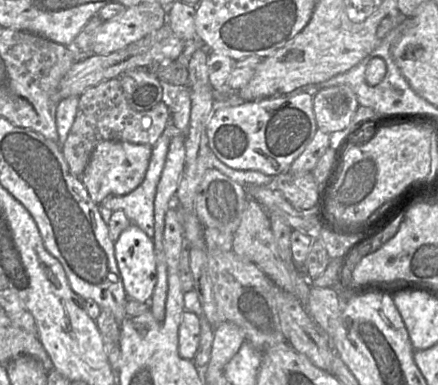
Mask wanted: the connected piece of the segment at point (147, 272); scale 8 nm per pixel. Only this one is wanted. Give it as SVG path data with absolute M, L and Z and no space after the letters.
M131 223L115 241L115 256L129 299L149 302L157 282L153 239Z

